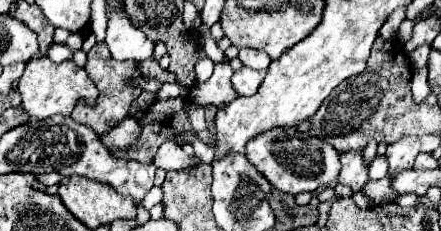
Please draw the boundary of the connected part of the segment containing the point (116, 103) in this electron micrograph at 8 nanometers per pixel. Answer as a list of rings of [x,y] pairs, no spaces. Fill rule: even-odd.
[[[106,42],[96,44],[96,46],[88,52],[88,62],[86,62],[84,70],[86,70],[88,76],[94,80],[94,84],[96,84],[96,88],[98,88],[100,94],[98,94],[98,102],[92,104],[92,106],[86,104],[84,100],[80,100],[80,102],[76,104],[76,108],[74,108],[74,112],[72,112],[72,118],[74,118],[76,122],[80,122],[80,124],[90,126],[94,132],[102,134],[102,132],[108,132],[114,124],[118,124],[120,120],[126,118],[132,100],[136,100],[136,98],[140,96],[140,92],[142,92],[142,88],[134,84],[134,80],[140,78],[142,72],[138,70],[138,66],[136,66],[134,60],[124,60],[124,62],[114,60],[114,58],[110,56],[110,50],[106,48]]]

